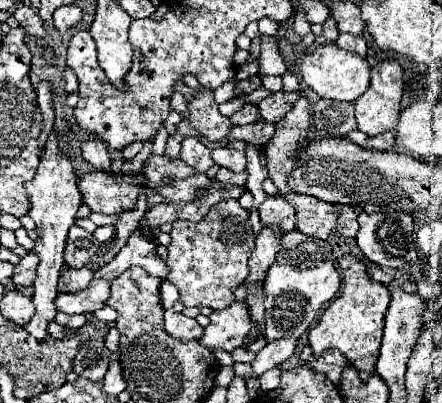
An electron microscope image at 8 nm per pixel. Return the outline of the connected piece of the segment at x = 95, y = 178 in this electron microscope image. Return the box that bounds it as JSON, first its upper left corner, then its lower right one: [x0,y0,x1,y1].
[78,171,144,215]

